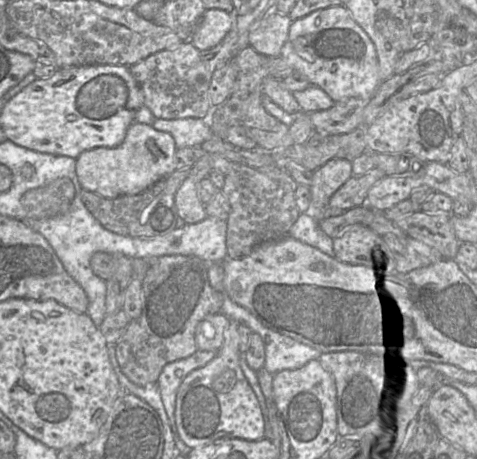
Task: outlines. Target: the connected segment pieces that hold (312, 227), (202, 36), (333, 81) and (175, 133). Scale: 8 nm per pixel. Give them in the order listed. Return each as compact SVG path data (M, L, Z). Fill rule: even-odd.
M300 214L287 236L334 257L333 238L321 230L319 221L311 215Z
M206 9L189 42L199 50L218 45L233 26L234 14L221 9Z
M342 4L319 9L307 16L293 20L279 57L303 76L311 86L324 90L335 103L349 98L370 100L382 83L374 43Z
M156 118L151 126L155 130L170 134L177 148L200 147L202 143L215 136L211 127L199 118Z

